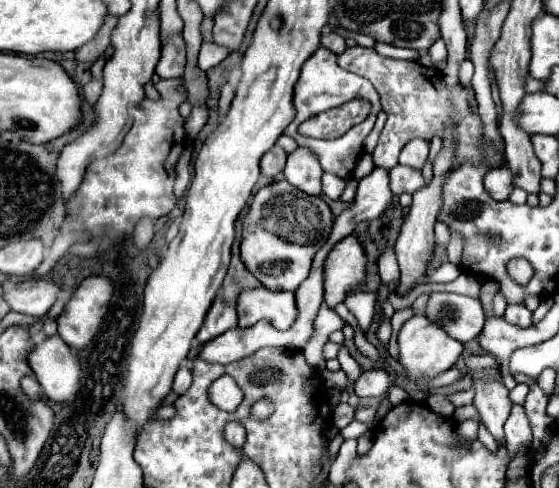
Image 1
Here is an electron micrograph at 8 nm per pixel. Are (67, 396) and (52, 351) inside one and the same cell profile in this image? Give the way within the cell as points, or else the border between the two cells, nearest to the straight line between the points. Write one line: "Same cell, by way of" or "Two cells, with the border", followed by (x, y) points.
Same cell, by way of (58, 374)

